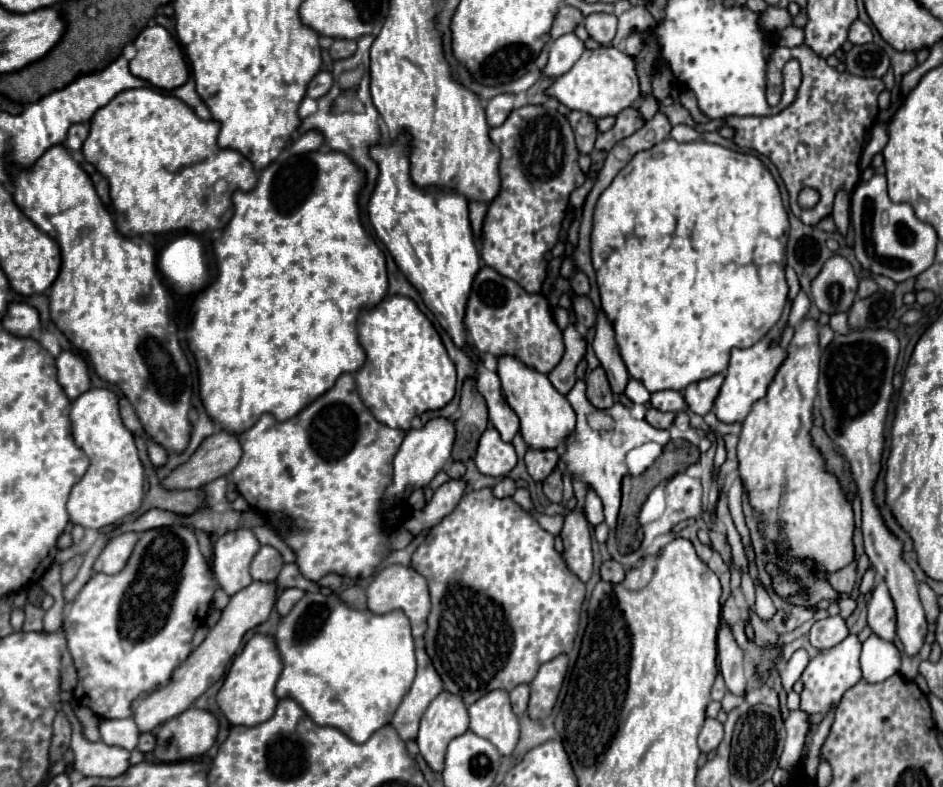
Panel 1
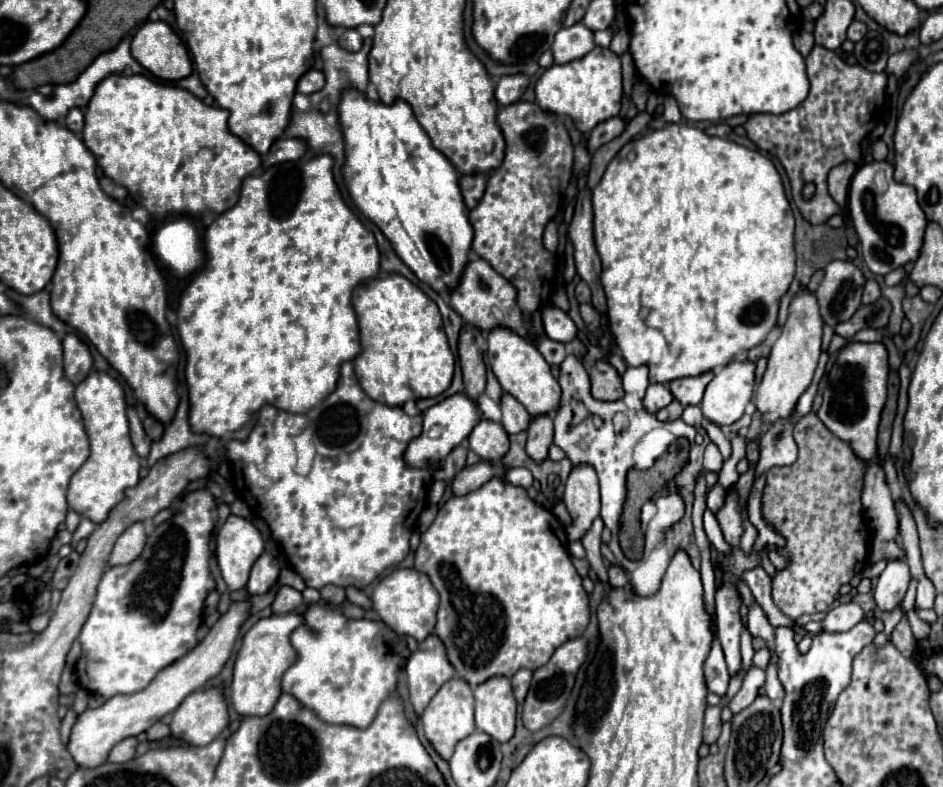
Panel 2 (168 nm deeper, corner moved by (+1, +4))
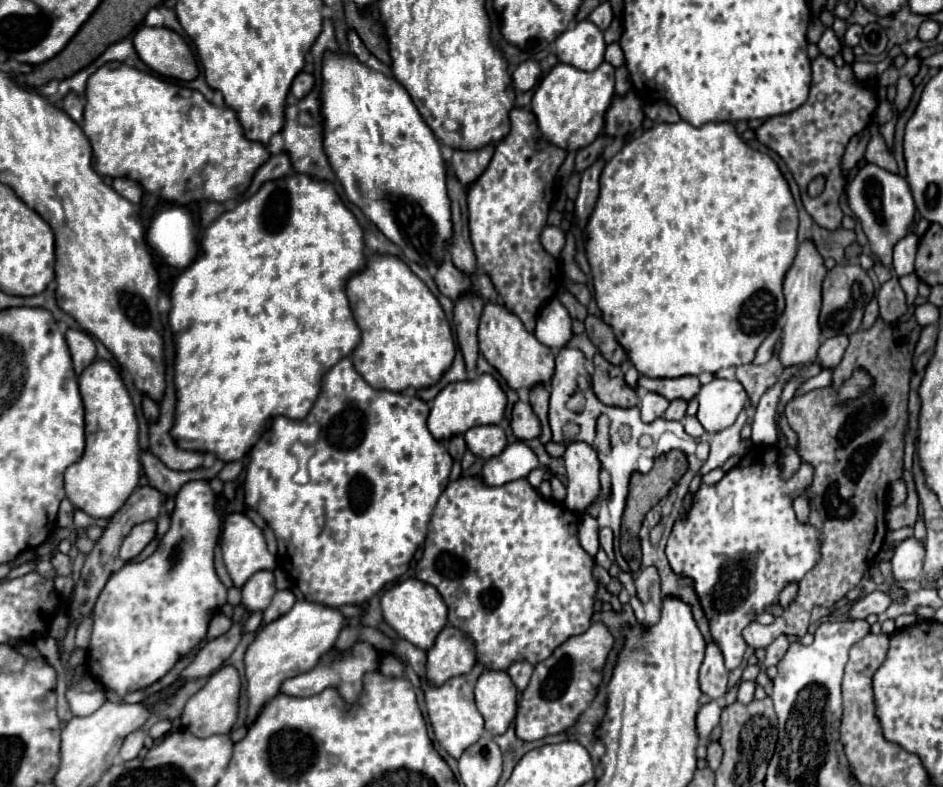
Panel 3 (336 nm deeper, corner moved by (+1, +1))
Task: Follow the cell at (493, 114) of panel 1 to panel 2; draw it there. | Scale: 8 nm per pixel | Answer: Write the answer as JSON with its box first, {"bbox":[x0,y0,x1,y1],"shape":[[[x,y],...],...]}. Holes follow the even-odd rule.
{"bbox":[495,74,529,106],"shape":[[[513,74],[513,76],[503,76],[499,82],[497,82],[497,88],[495,88],[495,96],[497,96],[497,102],[501,106],[507,106],[507,104],[513,104],[521,98],[521,94],[527,90],[529,86],[529,76],[527,74]]]}

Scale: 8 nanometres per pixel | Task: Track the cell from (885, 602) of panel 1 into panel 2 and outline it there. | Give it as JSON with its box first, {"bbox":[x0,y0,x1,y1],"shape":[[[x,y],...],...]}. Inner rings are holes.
{"bbox":[873,558,911,610],"shape":[[[905,558],[889,560],[887,568],[881,572],[877,586],[873,588],[875,602],[879,610],[893,610],[901,604],[907,586],[911,582],[911,570]]]}

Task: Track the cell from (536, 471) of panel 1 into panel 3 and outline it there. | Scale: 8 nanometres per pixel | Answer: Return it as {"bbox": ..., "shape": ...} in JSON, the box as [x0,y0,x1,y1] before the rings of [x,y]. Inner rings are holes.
{"bbox":[529,385,551,445],"shape":[[[535,385],[531,391],[529,391],[529,395],[531,395],[531,407],[533,407],[533,411],[535,411],[535,415],[539,417],[539,421],[541,421],[541,435],[539,435],[539,441],[545,445],[545,443],[549,443],[551,441],[551,429],[549,429],[549,391],[547,391],[547,387],[543,387],[543,385]]]}

